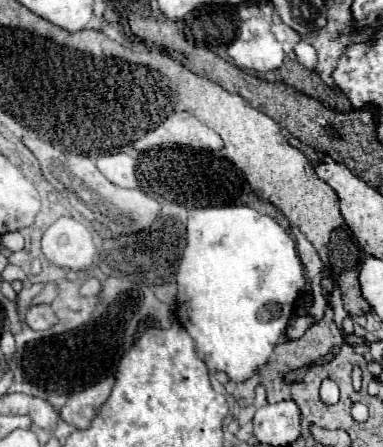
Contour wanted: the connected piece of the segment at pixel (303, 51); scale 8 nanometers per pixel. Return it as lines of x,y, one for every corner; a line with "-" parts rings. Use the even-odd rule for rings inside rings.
302,40
302,42
298,42
298,44
294,46
294,54
296,54
298,62
300,62
304,68
308,68
308,70
314,70
314,68
316,68
316,64
318,64
318,54
316,54
314,46
308,44
306,40

